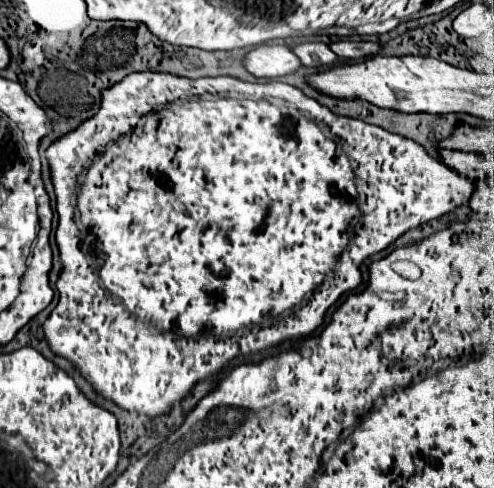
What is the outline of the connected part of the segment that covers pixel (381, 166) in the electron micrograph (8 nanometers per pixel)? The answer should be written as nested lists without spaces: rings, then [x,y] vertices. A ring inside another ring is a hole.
[[[133,73],[129,75],[127,79],[123,79],[123,83],[117,83],[115,87],[111,89],[105,89],[103,91],[103,99],[101,99],[101,109],[99,113],[89,119],[87,123],[83,123],[83,127],[71,131],[67,137],[61,137],[59,141],[55,141],[49,149],[47,149],[47,161],[49,161],[49,167],[51,167],[51,179],[53,179],[53,187],[55,187],[55,193],[57,193],[57,213],[59,213],[59,227],[57,227],[57,233],[55,233],[55,239],[57,239],[57,247],[59,247],[59,255],[61,255],[61,263],[63,263],[63,271],[61,271],[61,277],[57,281],[57,289],[59,289],[59,303],[57,307],[53,309],[53,313],[49,315],[49,319],[45,321],[43,329],[45,329],[45,337],[49,341],[49,347],[69,359],[71,363],[77,365],[77,369],[81,371],[81,375],[101,393],[105,395],[107,399],[115,401],[119,407],[127,409],[127,411],[137,411],[137,413],[143,413],[147,417],[157,417],[165,411],[169,411],[177,401],[185,399],[193,385],[199,381],[199,379],[205,379],[207,375],[215,375],[219,369],[223,369],[225,363],[229,363],[233,357],[237,355],[245,355],[245,353],[253,353],[253,351],[263,351],[267,347],[275,347],[291,337],[307,337],[311,335],[321,323],[323,323],[323,315],[325,311],[347,291],[355,289],[359,283],[361,283],[361,273],[359,273],[359,265],[363,263],[365,257],[373,255],[373,253],[379,253],[381,249],[389,247],[397,237],[401,237],[405,231],[425,223],[425,221],[431,221],[431,219],[437,219],[441,217],[443,213],[449,213],[453,211],[457,205],[465,205],[467,201],[467,195],[471,195],[471,191],[475,189],[473,187],[473,181],[457,175],[455,171],[451,171],[449,167],[445,167],[443,163],[439,163],[437,159],[433,159],[419,143],[411,141],[411,139],[403,139],[401,135],[395,135],[395,133],[389,133],[389,131],[383,131],[381,127],[375,127],[375,125],[367,125],[367,123],[361,123],[359,119],[349,119],[349,117],[335,117],[331,111],[327,111],[327,107],[321,105],[317,100],[305,97],[299,89],[295,87],[289,87],[285,83],[267,83],[267,85],[261,85],[261,83],[243,83],[243,81],[237,81],[237,79],[231,79],[231,77],[217,77],[217,79],[181,79],[181,77],[171,77],[171,75],[163,75],[163,73]],[[293,111],[303,111],[303,115],[307,117],[307,121],[301,121],[301,119],[295,119],[293,117]],[[363,197],[365,197],[365,231],[363,231]]]

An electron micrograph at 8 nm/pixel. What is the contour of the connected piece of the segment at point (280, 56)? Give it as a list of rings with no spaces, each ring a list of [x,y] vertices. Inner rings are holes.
[[[259,45],[245,55],[243,67],[253,77],[275,79],[297,71],[301,63],[287,45]]]

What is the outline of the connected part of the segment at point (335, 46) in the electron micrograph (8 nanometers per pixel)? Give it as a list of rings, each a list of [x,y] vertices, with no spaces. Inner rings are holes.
[[[335,41],[329,45],[329,49],[341,57],[341,59],[361,59],[361,57],[371,57],[379,51],[379,43],[373,41]]]

